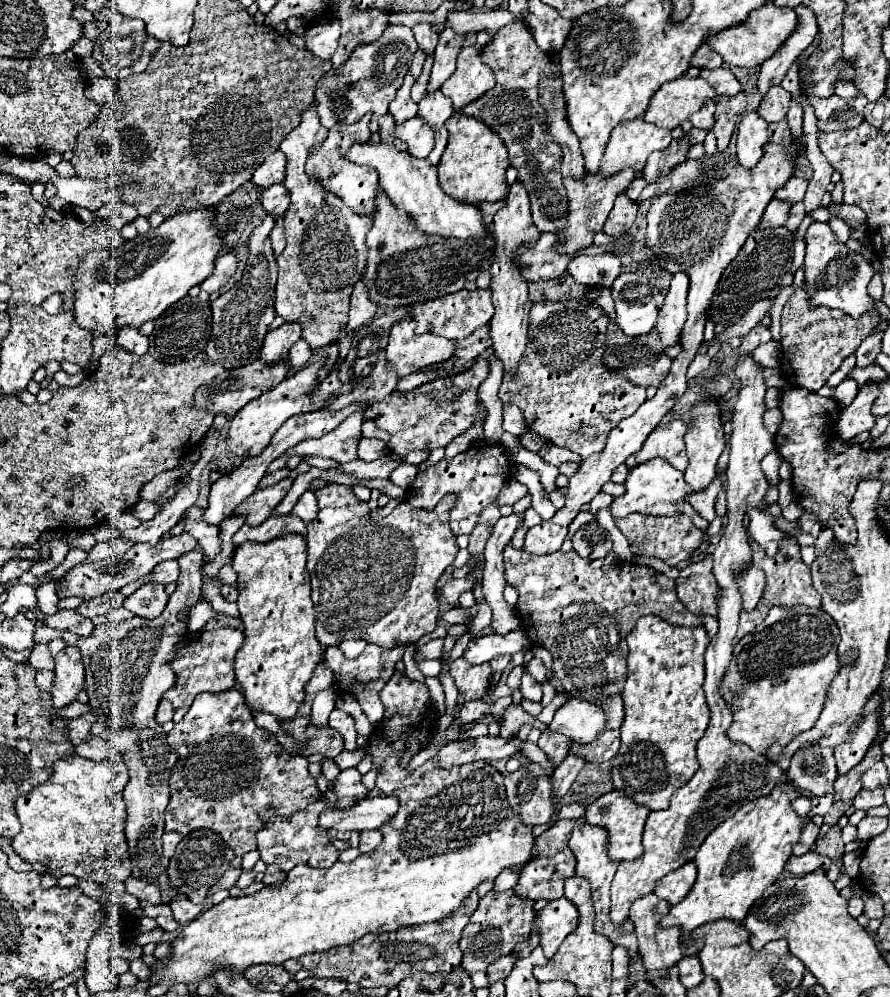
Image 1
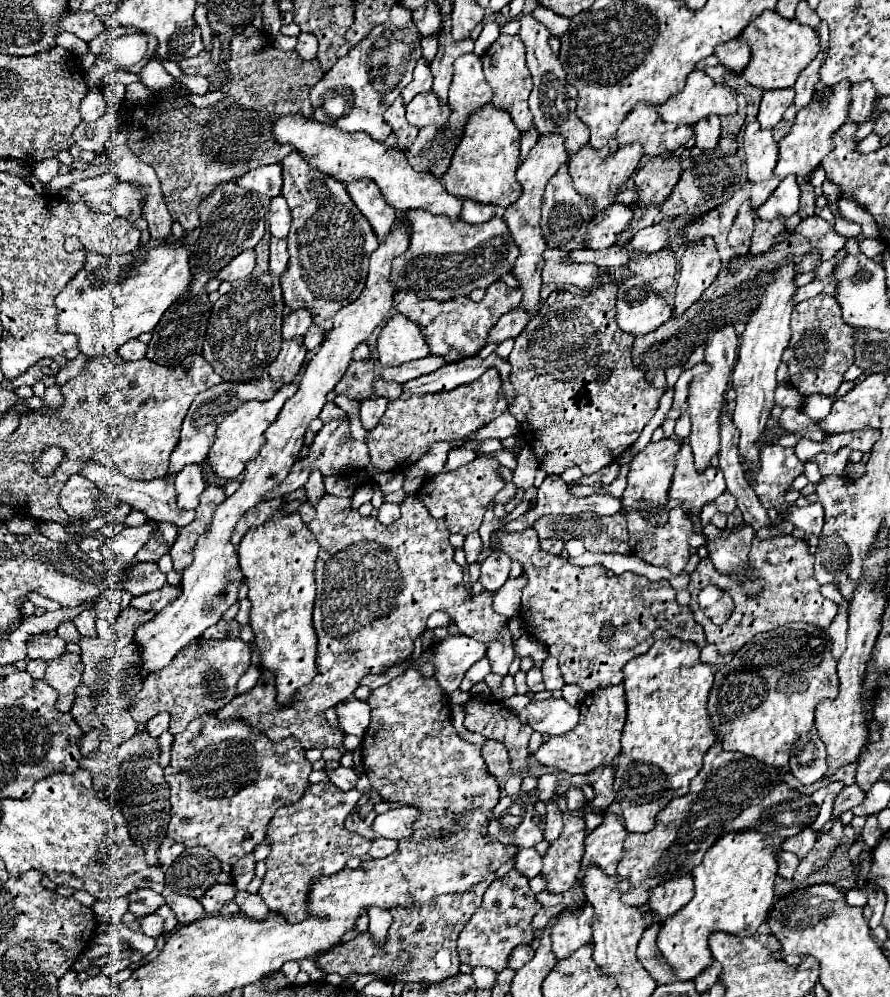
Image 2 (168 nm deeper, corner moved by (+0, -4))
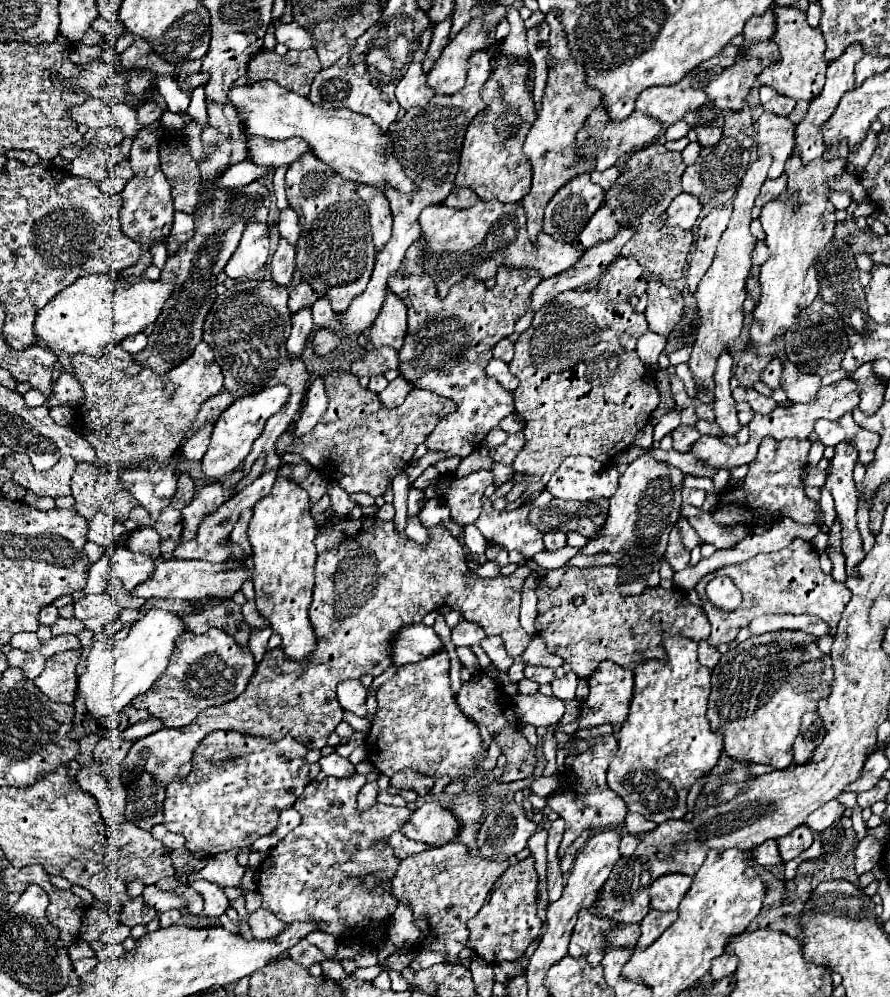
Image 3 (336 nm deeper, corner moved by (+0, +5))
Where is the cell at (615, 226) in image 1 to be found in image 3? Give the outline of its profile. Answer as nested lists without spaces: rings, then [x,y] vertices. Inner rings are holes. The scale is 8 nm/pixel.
[[[601,206],[599,212],[593,214],[593,218],[589,220],[589,224],[583,228],[583,232],[575,238],[573,246],[589,250],[591,246],[595,246],[599,242],[611,240],[617,232],[619,232],[619,226],[613,220],[613,212],[609,212],[609,208]]]

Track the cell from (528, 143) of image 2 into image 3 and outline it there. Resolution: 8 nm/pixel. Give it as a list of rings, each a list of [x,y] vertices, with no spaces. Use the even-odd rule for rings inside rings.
[[[543,20],[541,24],[535,24],[531,30],[527,30],[527,46],[529,46],[529,54],[535,66],[535,84],[533,84],[533,100],[537,104],[537,112],[539,112],[539,104],[543,98],[543,90],[545,90],[545,80],[547,80],[547,38],[549,38],[549,24]]]

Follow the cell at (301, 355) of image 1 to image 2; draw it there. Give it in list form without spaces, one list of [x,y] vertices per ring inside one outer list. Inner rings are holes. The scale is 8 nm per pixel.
[[[311,325],[309,333],[307,333],[303,339],[305,339],[305,347],[307,347],[307,351],[313,351],[315,347],[321,345],[321,341],[323,341],[323,333],[321,333],[321,329],[317,329],[317,325]]]

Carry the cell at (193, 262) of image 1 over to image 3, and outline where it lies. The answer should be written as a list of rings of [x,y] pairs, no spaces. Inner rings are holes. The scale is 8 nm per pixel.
[[[105,274],[83,276],[71,286],[61,290],[53,300],[49,300],[35,318],[35,336],[53,354],[89,354],[99,358],[105,346],[121,342],[123,338],[137,334],[155,322],[163,310],[165,300],[173,292],[171,282],[151,282],[147,278],[139,280],[119,280],[113,282]]]

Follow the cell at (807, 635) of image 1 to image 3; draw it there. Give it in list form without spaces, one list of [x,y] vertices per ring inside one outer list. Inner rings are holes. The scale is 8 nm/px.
[[[775,630],[761,636],[753,636],[741,642],[735,650],[729,650],[721,656],[719,664],[711,674],[711,696],[707,718],[713,732],[725,736],[723,754],[735,760],[747,760],[757,764],[769,764],[775,770],[785,770],[793,762],[793,742],[799,734],[801,716],[817,708],[817,702],[827,698],[833,682],[831,656],[823,654],[813,636],[807,632],[795,630]]]

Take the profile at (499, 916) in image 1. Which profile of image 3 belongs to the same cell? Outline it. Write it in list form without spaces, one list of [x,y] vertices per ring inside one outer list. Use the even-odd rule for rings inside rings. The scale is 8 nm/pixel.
[[[533,856],[517,862],[513,868],[503,872],[483,908],[469,920],[467,948],[471,948],[487,964],[513,962],[521,958],[527,946],[539,936],[543,922],[537,916],[537,880],[539,876],[535,872]]]

